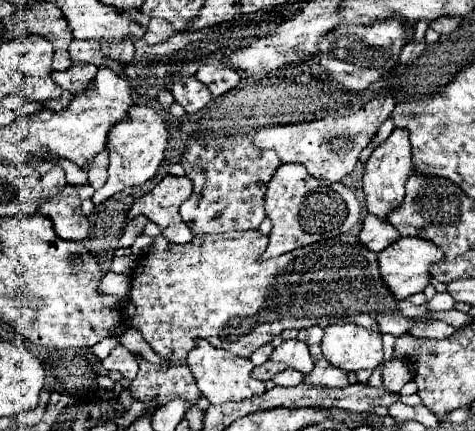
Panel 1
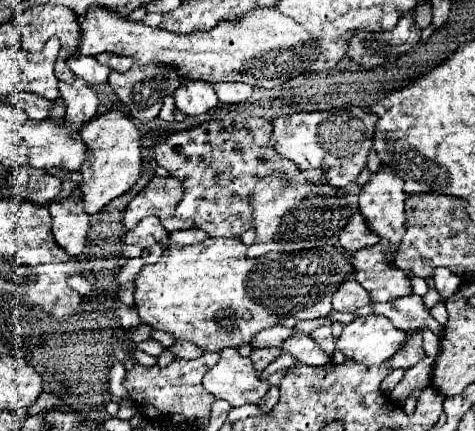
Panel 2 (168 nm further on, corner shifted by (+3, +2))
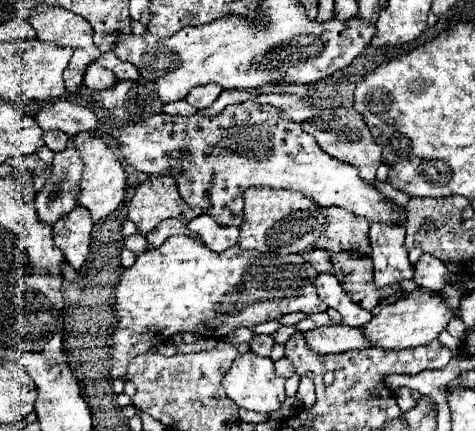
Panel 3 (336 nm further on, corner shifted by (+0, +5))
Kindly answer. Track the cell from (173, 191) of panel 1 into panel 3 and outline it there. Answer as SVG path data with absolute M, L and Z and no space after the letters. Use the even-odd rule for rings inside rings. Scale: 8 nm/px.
M157 176L145 180L137 188L127 208L129 218L135 222L141 234L151 232L159 222L167 218L179 218L191 222L193 218L203 214L199 208L191 210L187 208L187 204L183 204L183 198L179 196L177 182L173 176Z

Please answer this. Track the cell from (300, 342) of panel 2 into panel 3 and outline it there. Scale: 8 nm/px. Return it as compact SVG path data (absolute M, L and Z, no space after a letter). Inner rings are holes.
M345 324L313 328L303 336L307 346L313 352L321 352L321 354L341 354L341 352L371 346L367 344L367 340L363 340L363 336L359 336L359 328L349 328Z

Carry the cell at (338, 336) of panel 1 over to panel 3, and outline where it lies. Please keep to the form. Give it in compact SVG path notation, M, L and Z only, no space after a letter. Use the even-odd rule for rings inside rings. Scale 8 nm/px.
M415 290L407 298L397 300L395 304L383 306L377 316L373 316L363 328L363 336L369 340L371 346L381 350L405 350L405 348L417 348L423 344L429 344L437 338L441 330L447 328L447 322L455 316L443 302L441 296L427 290Z

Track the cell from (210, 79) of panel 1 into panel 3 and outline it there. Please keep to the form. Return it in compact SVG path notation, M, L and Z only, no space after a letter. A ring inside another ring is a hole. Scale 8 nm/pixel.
M257 94L253 100L255 100L255 102L259 102L259 104L269 104L269 106L275 106L275 108L279 108L279 110L287 112L287 114L289 114L289 118L291 118L291 120L295 120L295 122L303 122L303 120L307 120L307 118L319 116L319 112L317 112L317 110L313 110L313 108L309 106L309 102L307 102L307 100L303 100L303 98L299 98L299 96Z

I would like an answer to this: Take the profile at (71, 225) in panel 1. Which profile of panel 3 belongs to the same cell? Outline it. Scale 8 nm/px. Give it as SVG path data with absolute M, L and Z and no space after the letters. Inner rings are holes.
M79 204L53 224L55 246L65 254L65 260L77 270L87 260L89 244L91 244L91 230L93 230L91 214L87 208Z

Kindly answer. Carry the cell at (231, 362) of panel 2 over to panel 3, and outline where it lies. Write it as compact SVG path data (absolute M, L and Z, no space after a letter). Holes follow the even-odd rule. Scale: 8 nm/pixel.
M245 352L245 354L239 354L229 372L225 374L223 378L223 388L227 392L227 396L239 406L239 408L245 408L245 410L255 410L255 412L273 412L281 406L281 402L285 400L285 380L275 376L275 370L273 370L273 360L271 358L261 358L261 356L255 356L253 352Z

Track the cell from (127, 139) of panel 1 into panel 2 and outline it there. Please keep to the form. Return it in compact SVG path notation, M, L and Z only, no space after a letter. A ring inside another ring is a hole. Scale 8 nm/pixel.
M110 111L104 115L94 117L88 121L80 137L84 139L84 145L88 147L90 159L80 169L82 173L82 201L84 211L88 215L100 213L104 205L108 205L112 199L126 193L138 179L142 169L142 145L140 145L140 133L134 127L132 119L128 119L122 111Z

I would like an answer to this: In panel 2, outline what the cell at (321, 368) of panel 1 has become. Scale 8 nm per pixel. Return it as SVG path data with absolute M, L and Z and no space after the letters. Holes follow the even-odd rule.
M322 325L322 327L314 329L310 335L316 339L316 343L318 343L328 355L334 353L334 337L332 337L332 327L330 327L330 325Z

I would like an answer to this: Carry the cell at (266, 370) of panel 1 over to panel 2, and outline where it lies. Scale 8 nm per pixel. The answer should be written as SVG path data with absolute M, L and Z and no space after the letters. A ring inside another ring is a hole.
M266 347L266 349L254 349L252 351L252 355L250 355L250 359L252 359L252 363L254 363L254 367L256 369L266 369L278 355L280 355L282 351L278 349L278 347Z

